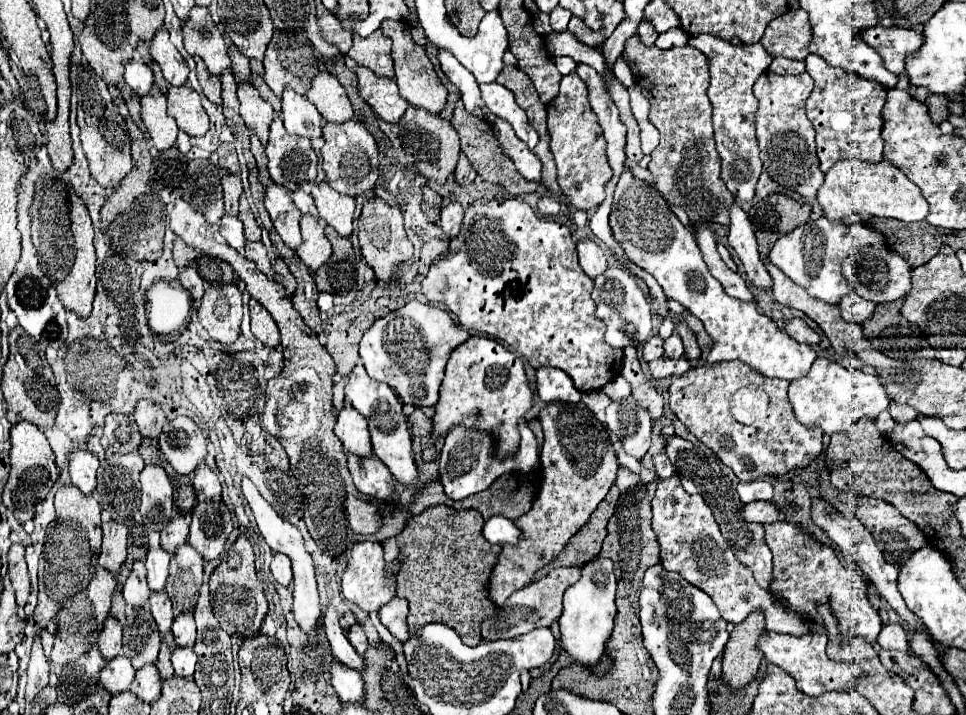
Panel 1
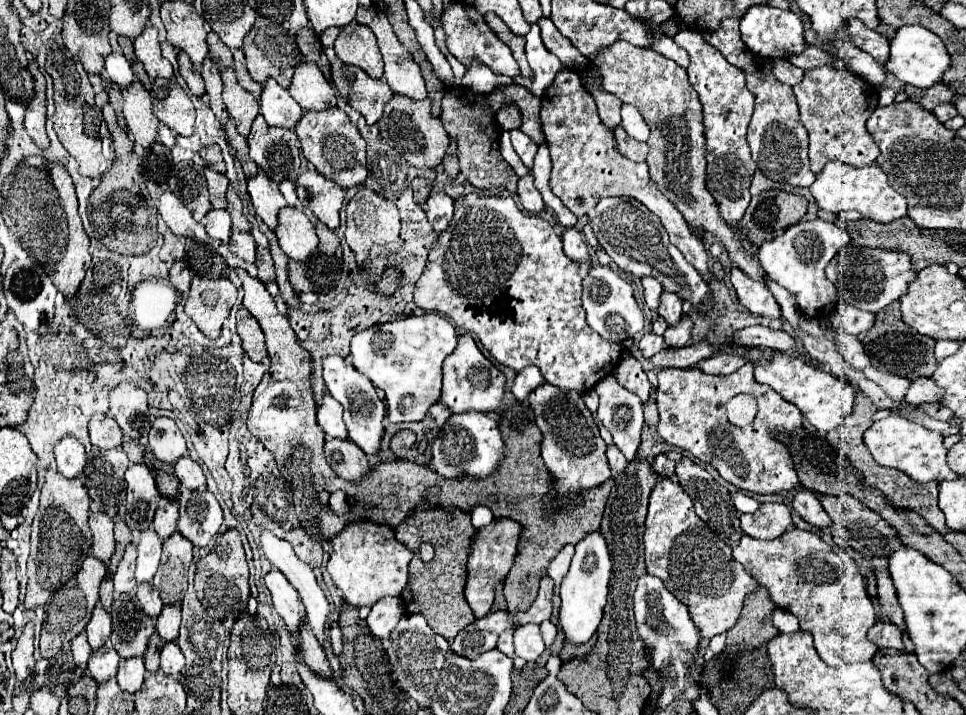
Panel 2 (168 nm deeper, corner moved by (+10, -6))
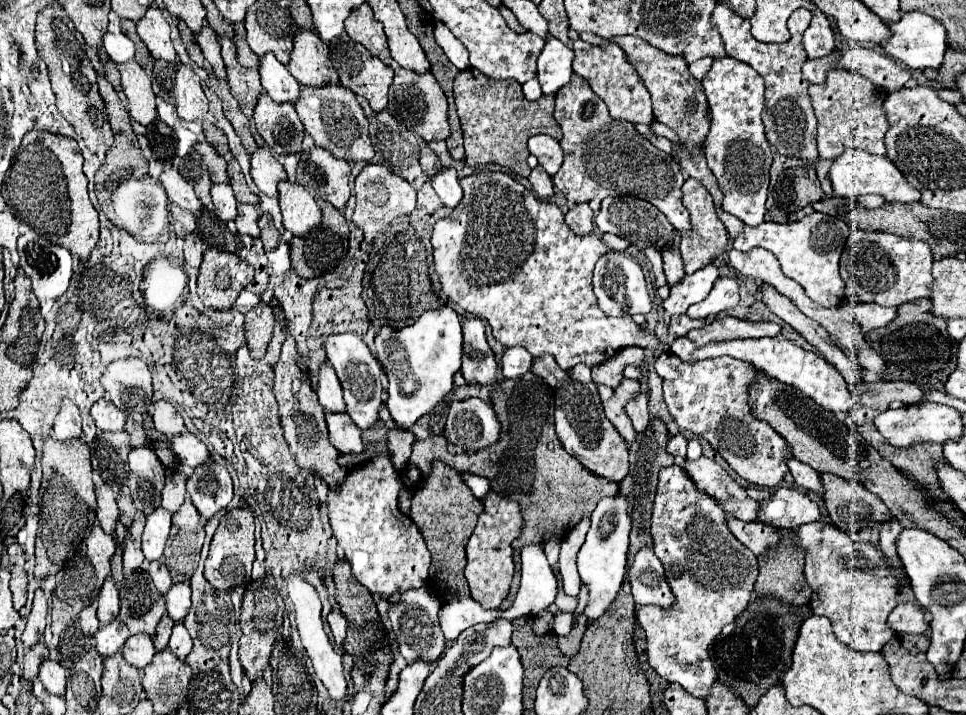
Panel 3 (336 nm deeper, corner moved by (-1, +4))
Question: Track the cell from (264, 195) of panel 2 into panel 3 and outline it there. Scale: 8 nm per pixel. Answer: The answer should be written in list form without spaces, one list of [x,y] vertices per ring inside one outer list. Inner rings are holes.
[[[259,148],[251,156],[251,178],[263,194],[277,198],[277,184],[279,180],[287,180],[287,172],[269,148]]]

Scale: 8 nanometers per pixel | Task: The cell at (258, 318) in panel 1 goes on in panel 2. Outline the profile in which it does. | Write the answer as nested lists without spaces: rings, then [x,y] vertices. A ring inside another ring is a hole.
[[[240,308],[236,314],[236,328],[242,338],[242,348],[252,362],[260,362],[268,352],[264,346],[264,334],[256,322],[256,318],[246,310]]]

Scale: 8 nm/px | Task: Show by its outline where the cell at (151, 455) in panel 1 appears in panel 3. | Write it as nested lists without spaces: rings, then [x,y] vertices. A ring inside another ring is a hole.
[[[127,418],[125,430],[127,430],[129,436],[131,436],[133,448],[135,448],[135,446],[147,446],[147,434],[145,434],[145,428],[143,428],[139,422],[135,422],[133,418]]]

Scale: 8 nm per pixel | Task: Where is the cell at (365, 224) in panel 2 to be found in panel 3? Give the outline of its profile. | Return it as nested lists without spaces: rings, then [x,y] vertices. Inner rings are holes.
[[[367,164],[361,170],[361,174],[355,180],[355,196],[357,196],[357,206],[351,220],[357,228],[363,230],[365,242],[373,242],[373,238],[397,216],[407,216],[415,210],[415,188],[401,176],[377,164]]]

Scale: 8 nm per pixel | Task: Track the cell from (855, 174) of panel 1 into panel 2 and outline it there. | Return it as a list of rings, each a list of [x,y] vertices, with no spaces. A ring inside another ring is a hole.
[[[832,160],[818,174],[816,182],[810,186],[810,192],[822,210],[834,214],[840,214],[844,210],[858,210],[864,218],[870,218],[874,222],[894,222],[902,218],[902,214],[906,214],[906,198],[902,198],[888,184],[888,178],[878,164],[854,168],[850,164]]]

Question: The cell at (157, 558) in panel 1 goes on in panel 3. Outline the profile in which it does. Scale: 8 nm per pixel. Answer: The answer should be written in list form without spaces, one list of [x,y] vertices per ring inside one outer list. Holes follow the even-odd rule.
[[[157,508],[153,514],[147,516],[143,532],[143,554],[149,562],[163,558],[169,530],[171,530],[171,514],[165,508]]]

